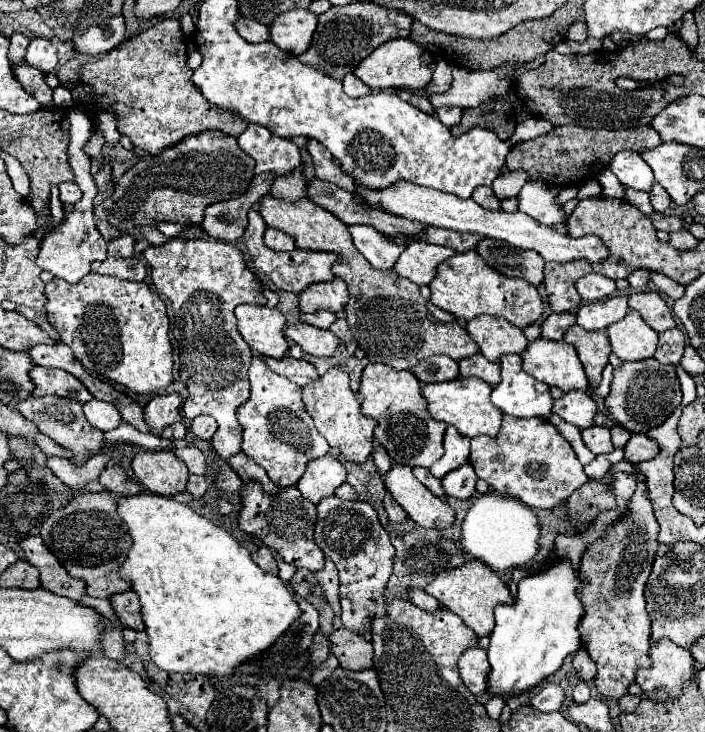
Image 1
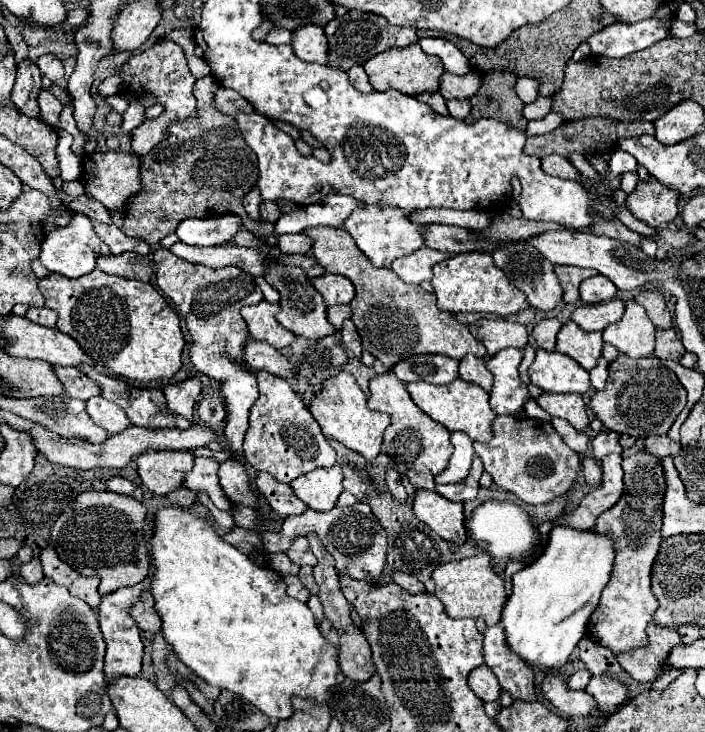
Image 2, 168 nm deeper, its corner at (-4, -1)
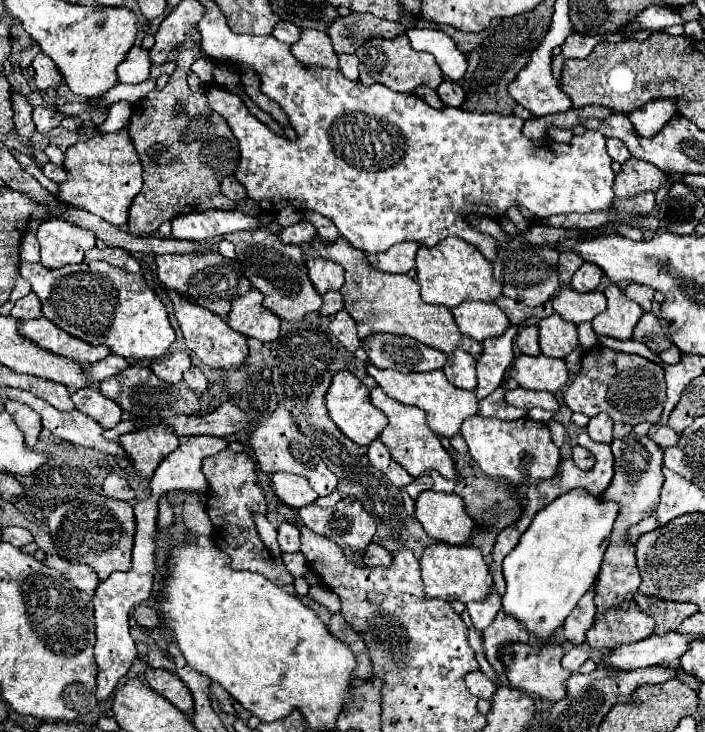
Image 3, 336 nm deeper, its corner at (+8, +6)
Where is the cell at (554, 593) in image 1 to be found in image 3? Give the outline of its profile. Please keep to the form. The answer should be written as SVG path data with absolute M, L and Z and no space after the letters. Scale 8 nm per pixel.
M582 490L562 494L558 496L558 500L554 500L534 516L530 528L522 534L518 546L504 558L502 574L506 580L506 594L502 596L502 610L514 620L518 620L524 626L524 630L540 644L546 644L552 638L556 628L564 624L568 614L576 608L578 600L596 582L604 552L610 544L608 536L612 532L616 512L616 504L602 502L600 498L594 498Z

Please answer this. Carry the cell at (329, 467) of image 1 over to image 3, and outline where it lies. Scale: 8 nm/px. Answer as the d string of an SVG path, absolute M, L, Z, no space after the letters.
M276 472L272 476L272 492L288 506L302 508L312 502L316 502L318 494L310 486L310 482L300 474L288 474L288 472Z

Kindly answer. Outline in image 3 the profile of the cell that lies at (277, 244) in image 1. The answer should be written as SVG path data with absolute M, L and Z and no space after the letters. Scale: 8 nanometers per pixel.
M298 222L298 224L292 224L292 226L286 226L278 232L278 238L284 242L284 244L306 244L310 242L312 238L316 236L316 228L310 224L310 222Z

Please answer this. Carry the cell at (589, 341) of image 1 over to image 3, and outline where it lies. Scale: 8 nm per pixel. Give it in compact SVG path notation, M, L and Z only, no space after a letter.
M556 314L542 318L538 322L538 328L540 328L540 350L546 356L566 358L574 348L580 346L576 324L566 322Z

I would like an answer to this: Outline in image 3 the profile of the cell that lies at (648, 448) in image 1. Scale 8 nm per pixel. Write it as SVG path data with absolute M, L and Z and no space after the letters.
M656 424L656 426L652 426L652 428L648 430L648 438L654 440L654 442L656 442L658 446L662 446L662 448L678 444L678 434L672 432L668 426L660 426L660 424Z

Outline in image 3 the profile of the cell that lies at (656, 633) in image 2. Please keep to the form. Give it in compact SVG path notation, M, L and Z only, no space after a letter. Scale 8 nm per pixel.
M636 602L624 604L622 608L608 610L608 614L604 614L602 618L596 618L594 626L586 632L586 644L590 644L592 648L596 648L600 652L612 652L622 644L632 644L632 642L638 642L638 640L652 636L654 626L656 626L654 618L648 616L646 612L642 612Z

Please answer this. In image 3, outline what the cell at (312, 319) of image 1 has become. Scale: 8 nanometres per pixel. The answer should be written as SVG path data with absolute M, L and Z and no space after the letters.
M326 292L322 294L322 308L320 308L320 314L322 316L334 316L336 312L340 312L344 308L344 298L340 292Z

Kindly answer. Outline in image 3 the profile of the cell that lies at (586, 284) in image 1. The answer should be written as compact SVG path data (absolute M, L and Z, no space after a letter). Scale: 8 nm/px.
M584 262L584 264L576 270L570 286L572 286L572 290L576 290L576 292L592 292L592 290L596 290L596 286L600 284L600 278L602 278L602 270L600 270L596 264Z

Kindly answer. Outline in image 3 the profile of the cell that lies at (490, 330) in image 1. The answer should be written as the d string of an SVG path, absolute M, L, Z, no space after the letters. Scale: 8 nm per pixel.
M464 302L452 308L452 314L460 332L476 342L502 336L510 328L510 320L494 302Z

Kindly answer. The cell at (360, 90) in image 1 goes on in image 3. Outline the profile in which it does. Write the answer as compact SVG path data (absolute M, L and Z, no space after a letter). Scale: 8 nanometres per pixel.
M340 54L338 56L338 70L348 80L358 80L358 58L356 54Z

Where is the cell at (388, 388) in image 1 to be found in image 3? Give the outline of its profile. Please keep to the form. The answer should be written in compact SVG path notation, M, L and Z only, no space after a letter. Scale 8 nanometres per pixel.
M376 386L376 388L370 390L370 402L388 416L388 426L382 430L380 440L390 450L392 460L398 462L400 466L404 466L408 474L412 474L414 478L418 478L418 476L426 474L428 468L432 468L432 470L438 470L444 478L458 476L452 458L448 456L448 452L440 444L440 438L428 428L428 424L426 424L426 412L424 410L420 410L416 406L406 406L406 404L402 404L398 400L390 398L380 386Z

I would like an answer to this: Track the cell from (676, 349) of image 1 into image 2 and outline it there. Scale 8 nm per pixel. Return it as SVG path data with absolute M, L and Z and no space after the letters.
M656 329L654 355L658 359L680 361L680 357L684 355L684 347L682 347L682 341L678 339L678 333L674 329Z

